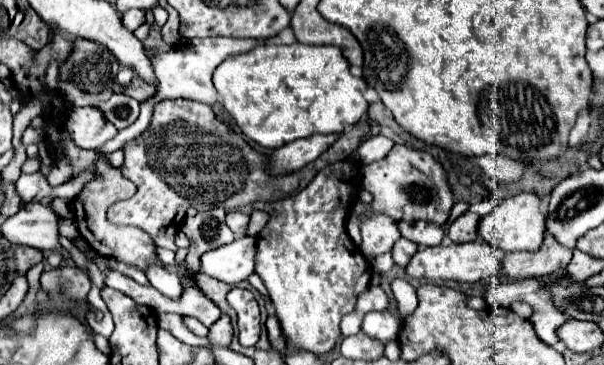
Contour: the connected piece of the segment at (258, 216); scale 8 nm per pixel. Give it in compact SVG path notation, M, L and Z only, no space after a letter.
M253 211L253 213L251 213L251 221L249 221L249 227L247 227L245 235L255 237L255 235L265 227L265 223L267 223L267 221L269 221L269 215L267 215L265 211Z

